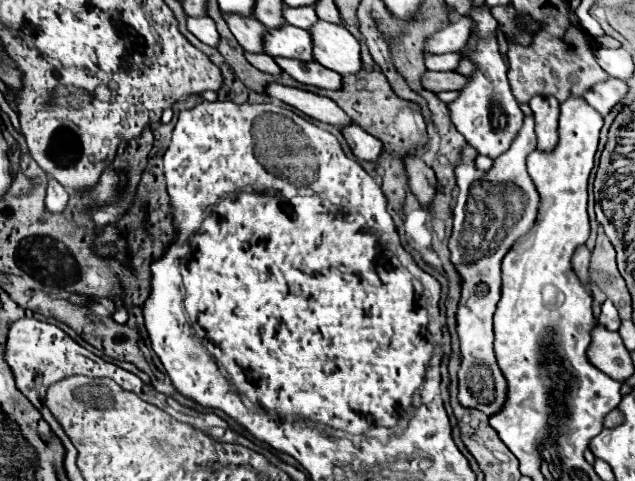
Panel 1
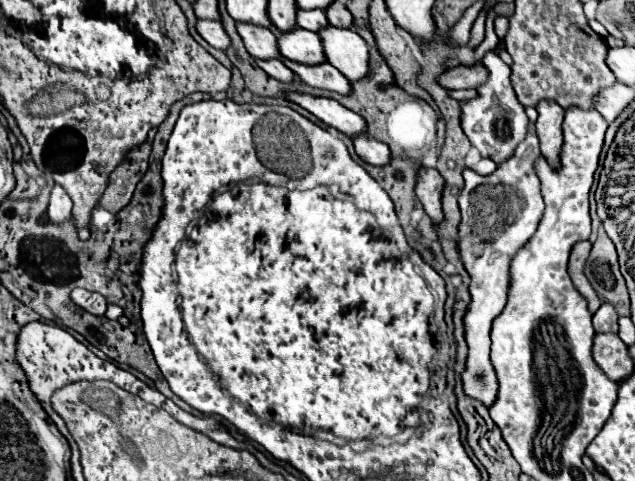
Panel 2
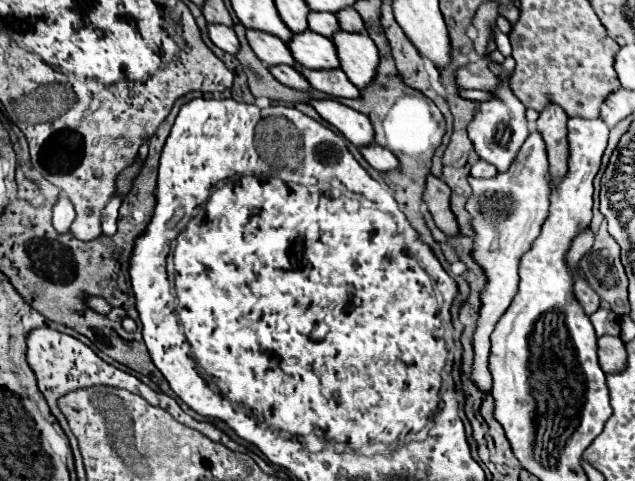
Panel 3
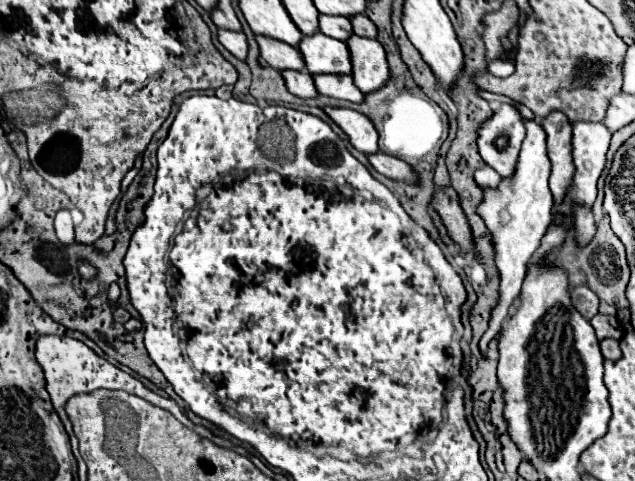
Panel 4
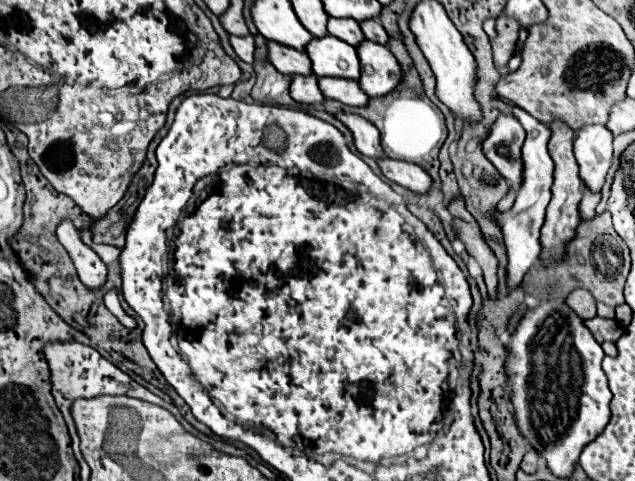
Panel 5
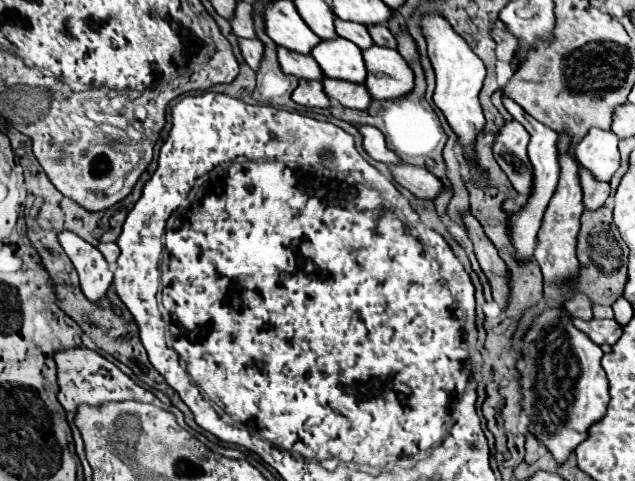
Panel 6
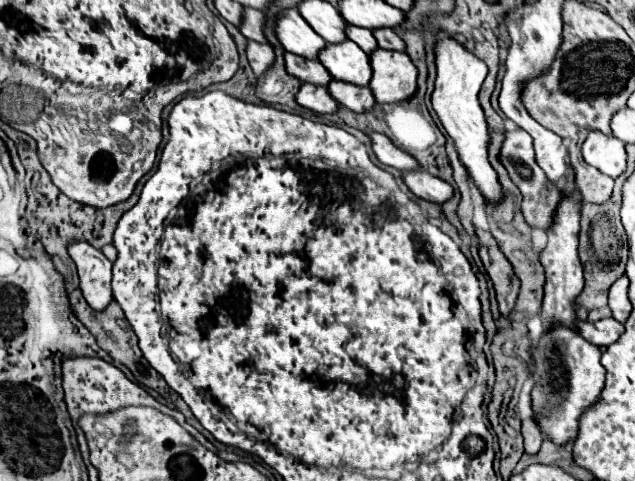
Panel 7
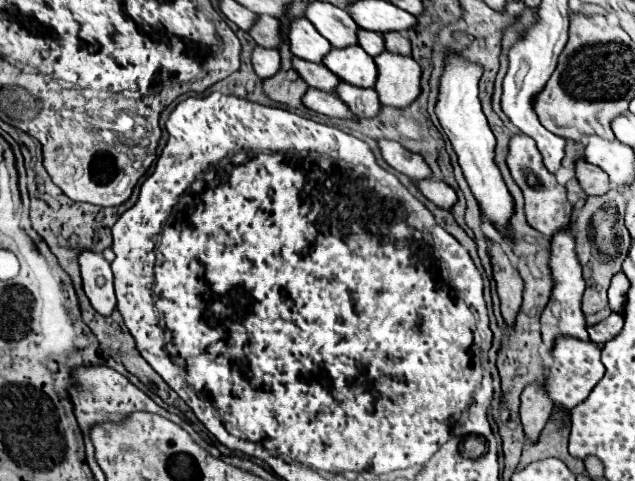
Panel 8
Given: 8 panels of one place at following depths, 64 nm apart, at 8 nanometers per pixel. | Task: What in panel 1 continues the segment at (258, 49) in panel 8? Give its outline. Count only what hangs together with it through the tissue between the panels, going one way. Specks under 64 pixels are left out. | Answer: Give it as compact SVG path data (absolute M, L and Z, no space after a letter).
M186 16L186 28L204 44L216 46L218 44L218 32L214 22L208 16Z

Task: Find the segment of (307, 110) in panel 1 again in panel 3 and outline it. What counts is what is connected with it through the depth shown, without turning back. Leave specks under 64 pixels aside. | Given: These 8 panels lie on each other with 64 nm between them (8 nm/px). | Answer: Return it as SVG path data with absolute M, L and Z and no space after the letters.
M310 100L308 102L328 124L338 128L354 146L374 144L374 130L368 116L340 104L338 100Z

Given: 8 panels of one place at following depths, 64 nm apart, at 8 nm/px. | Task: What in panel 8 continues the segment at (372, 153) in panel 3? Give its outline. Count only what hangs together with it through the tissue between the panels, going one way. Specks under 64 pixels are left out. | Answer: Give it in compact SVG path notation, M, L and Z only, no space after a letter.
M424 178L422 182L416 180L414 184L416 184L416 188L418 188L430 202L434 202L434 204L440 206L440 208L450 210L450 208L454 206L454 202L456 202L456 192L454 192L446 182L442 182L442 180Z

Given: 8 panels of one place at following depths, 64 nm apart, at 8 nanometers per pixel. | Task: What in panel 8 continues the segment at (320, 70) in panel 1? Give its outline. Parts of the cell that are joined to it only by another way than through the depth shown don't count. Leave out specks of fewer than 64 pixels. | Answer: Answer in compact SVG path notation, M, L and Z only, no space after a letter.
M340 82L334 94L344 100L344 104L358 116L358 118L374 118L380 112L380 102L374 90L370 88L356 88L352 84Z

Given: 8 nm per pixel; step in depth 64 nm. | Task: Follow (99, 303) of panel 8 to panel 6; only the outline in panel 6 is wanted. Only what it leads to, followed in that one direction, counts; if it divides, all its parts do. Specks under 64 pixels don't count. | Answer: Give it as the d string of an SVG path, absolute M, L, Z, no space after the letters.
M62 230L58 240L80 276L84 296L92 302L106 298L106 290L112 284L112 272L100 250L70 230Z

